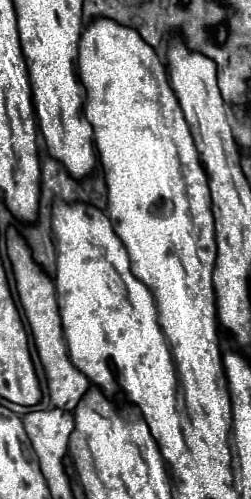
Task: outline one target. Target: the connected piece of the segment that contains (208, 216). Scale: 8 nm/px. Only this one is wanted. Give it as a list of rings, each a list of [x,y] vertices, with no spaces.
[[[96,21],[96,25],[90,25],[80,39],[80,57],[78,57],[78,73],[80,73],[80,81],[86,87],[86,105],[84,105],[84,115],[90,121],[92,129],[94,129],[94,137],[96,137],[96,147],[98,147],[98,155],[100,155],[100,163],[106,175],[106,185],[108,185],[108,215],[114,227],[114,233],[122,239],[128,255],[130,255],[130,269],[132,273],[152,291],[156,301],[158,311],[158,323],[162,327],[162,331],[166,336],[172,360],[176,367],[176,376],[178,381],[178,389],[182,389],[184,393],[184,407],[188,409],[188,417],[196,429],[196,433],[200,435],[200,439],[204,439],[218,461],[224,463],[224,467],[232,469],[232,451],[228,445],[228,435],[232,429],[232,405],[230,405],[230,393],[228,393],[228,381],[224,375],[224,365],[222,365],[222,355],[220,355],[220,347],[218,347],[218,321],[216,321],[216,297],[214,297],[214,285],[212,285],[212,271],[214,271],[214,263],[216,263],[216,231],[214,231],[214,217],[210,211],[210,189],[208,189],[208,177],[200,165],[198,159],[198,151],[194,147],[188,123],[184,119],[184,113],[180,109],[180,103],[174,95],[174,91],[170,89],[168,81],[166,81],[166,69],[162,65],[162,61],[158,59],[156,51],[146,45],[142,41],[142,37],[134,31],[134,29],[124,29],[122,25],[116,25],[116,21]]]

